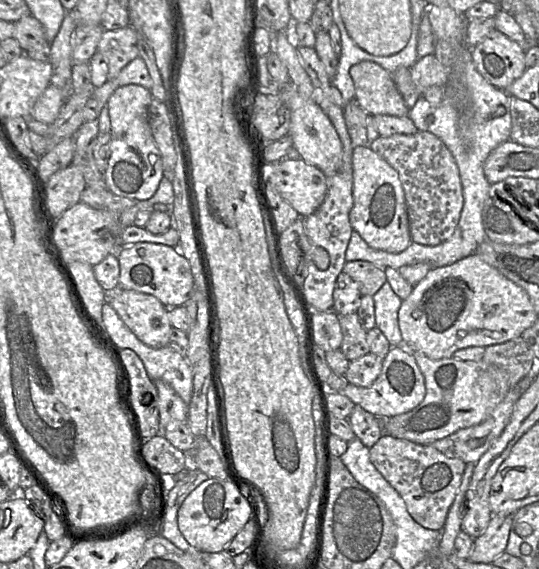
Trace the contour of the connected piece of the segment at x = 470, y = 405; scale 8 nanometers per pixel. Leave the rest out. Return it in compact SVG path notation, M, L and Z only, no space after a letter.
M403 338L397 347L415 358L425 378L426 394L422 402L409 412L390 418L379 418L383 433L395 438L419 444L431 444L459 429L480 424L490 416L493 409L512 388L504 371L482 360L463 361L453 356L433 360L408 346Z

